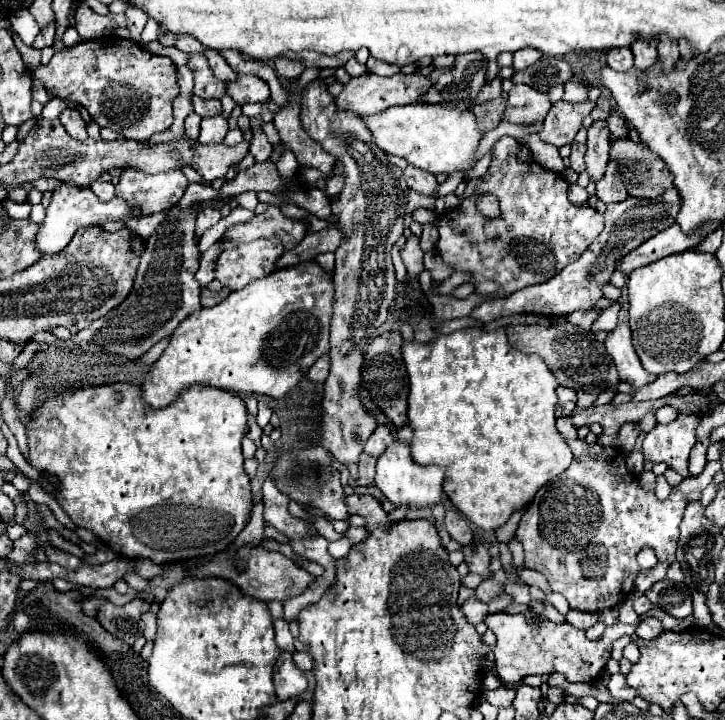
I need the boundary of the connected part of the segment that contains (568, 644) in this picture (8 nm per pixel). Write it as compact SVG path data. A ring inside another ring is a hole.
M489 614L485 618L485 624L489 630L495 632L497 642L493 648L495 654L495 668L505 684L521 682L523 678L537 674L537 676L549 676L553 672L559 672L567 678L567 682L591 682L595 680L607 660L611 658L611 642L621 636L631 636L635 633L640 619L634 624L619 623L614 628L607 628L599 640L589 640L585 636L585 630L579 630L567 622L555 624L551 620L539 618L535 622L529 622L523 614Z

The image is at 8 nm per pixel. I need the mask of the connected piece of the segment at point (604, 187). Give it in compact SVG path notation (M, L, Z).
M609 160L603 178L595 182L595 194L597 194L597 198L599 198L601 202L605 202L605 204L623 202L623 200L629 196L625 184L623 184L623 178L621 178L619 162Z

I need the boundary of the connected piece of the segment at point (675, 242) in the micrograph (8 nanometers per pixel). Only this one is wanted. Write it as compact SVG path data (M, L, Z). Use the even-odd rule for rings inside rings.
M669 226L667 230L659 232L657 236L649 238L647 242L643 242L643 246L639 246L639 250L633 250L631 254L627 254L627 258L623 258L623 262L619 262L617 268L621 268L625 274L633 272L635 268L647 266L655 260L661 260L663 256L671 256L677 252L685 252L691 246L697 246L701 240L697 238L687 238L679 226Z

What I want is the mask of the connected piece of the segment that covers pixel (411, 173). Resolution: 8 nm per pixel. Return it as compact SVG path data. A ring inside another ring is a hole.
M407 166L403 170L403 178L407 182L407 186L419 194L425 194L425 196L431 196L435 190L437 190L437 180L433 174L427 174L425 170L419 170L417 166Z

